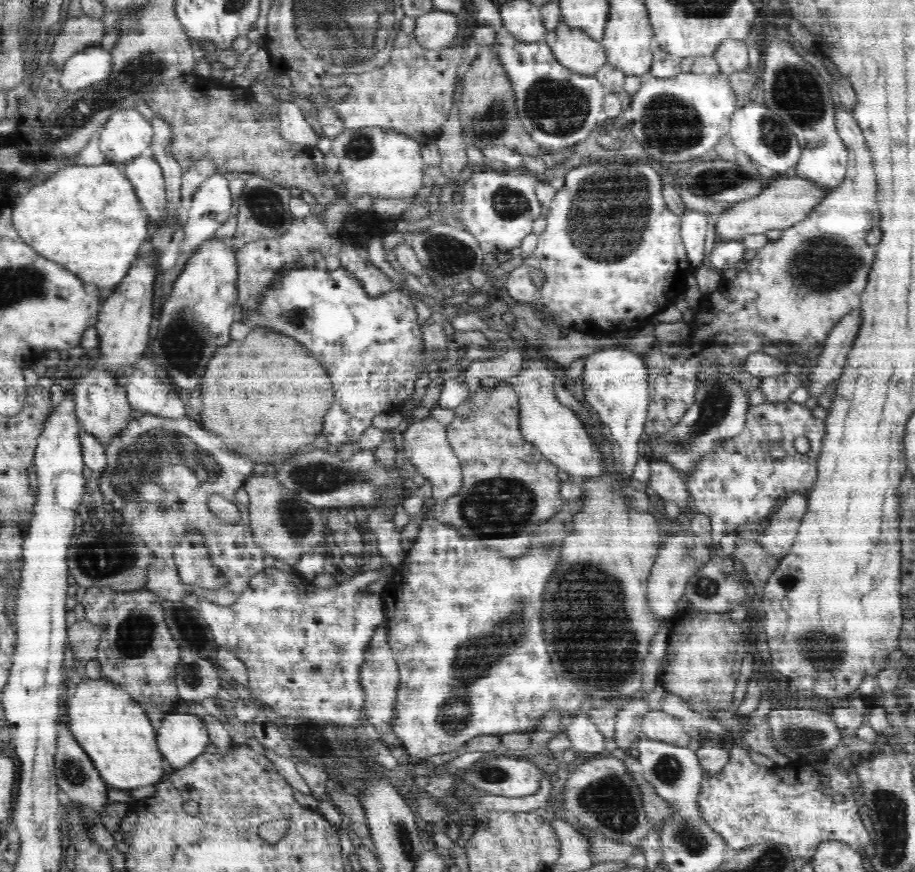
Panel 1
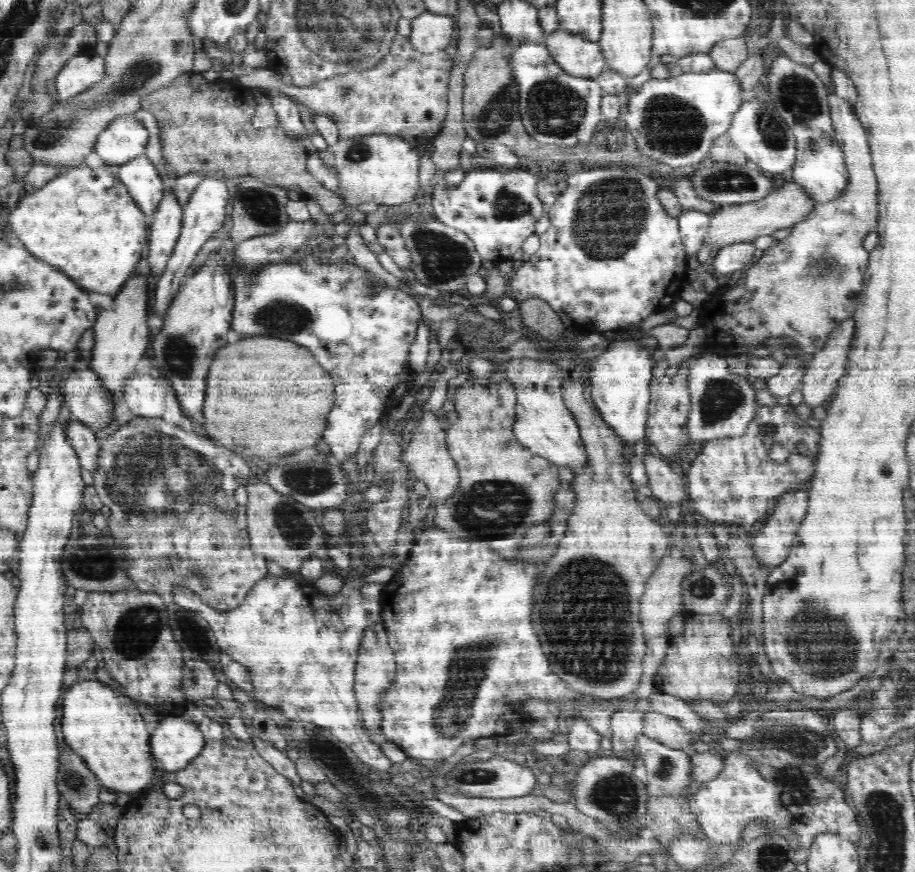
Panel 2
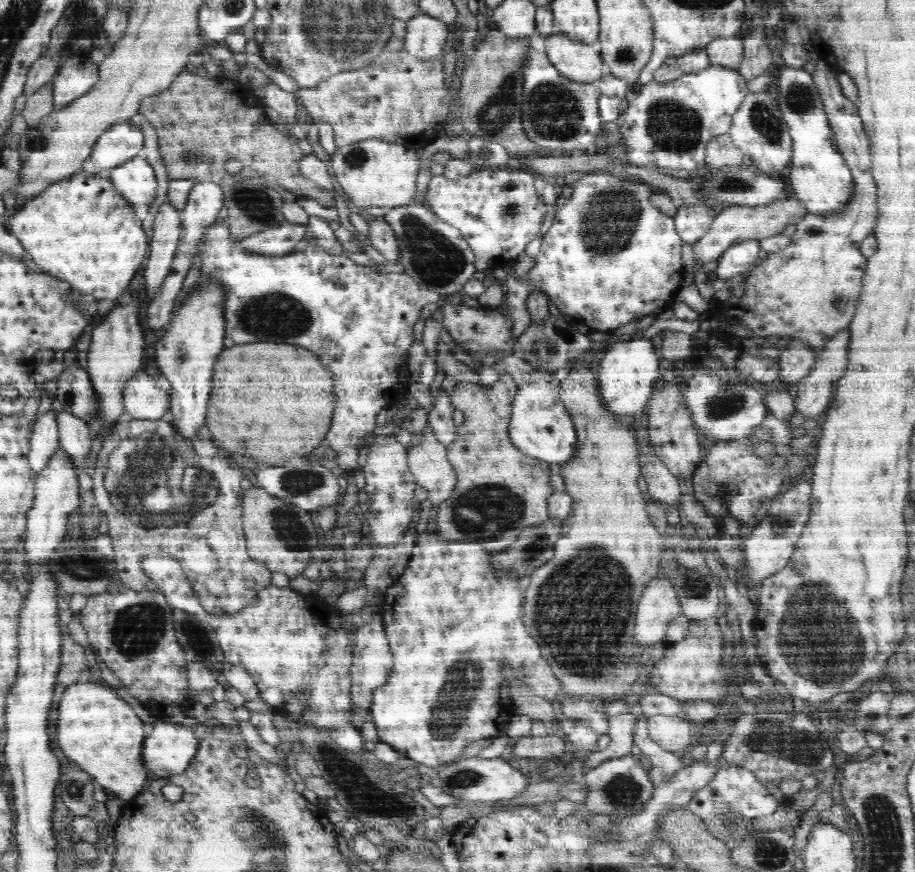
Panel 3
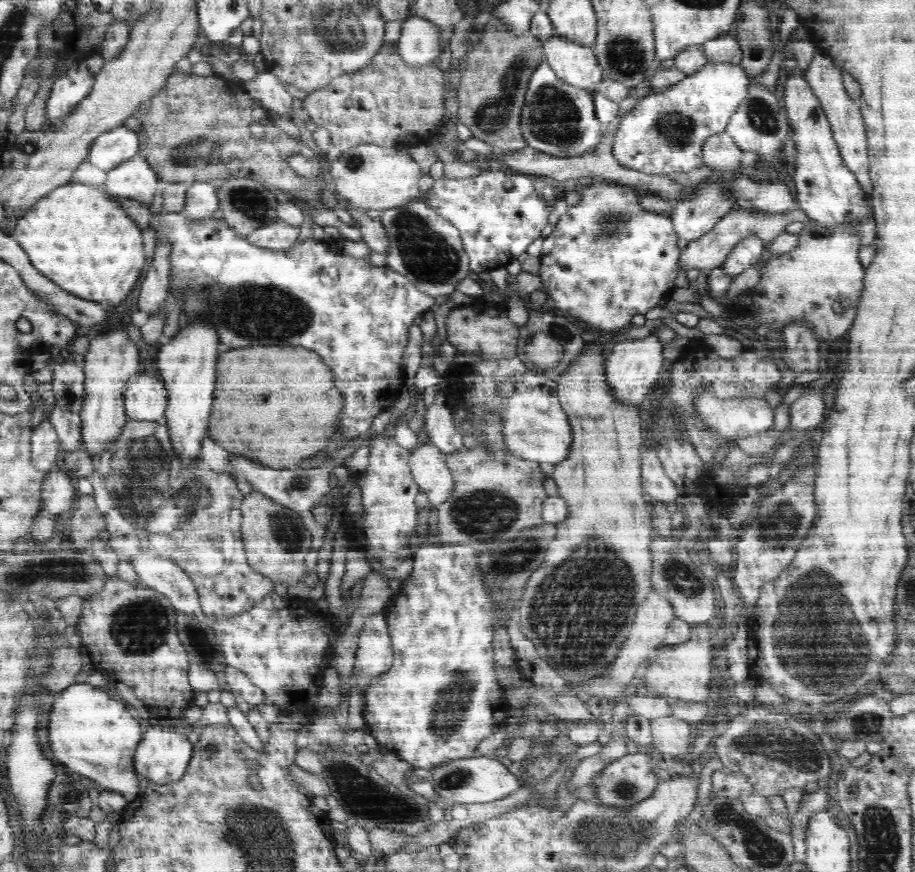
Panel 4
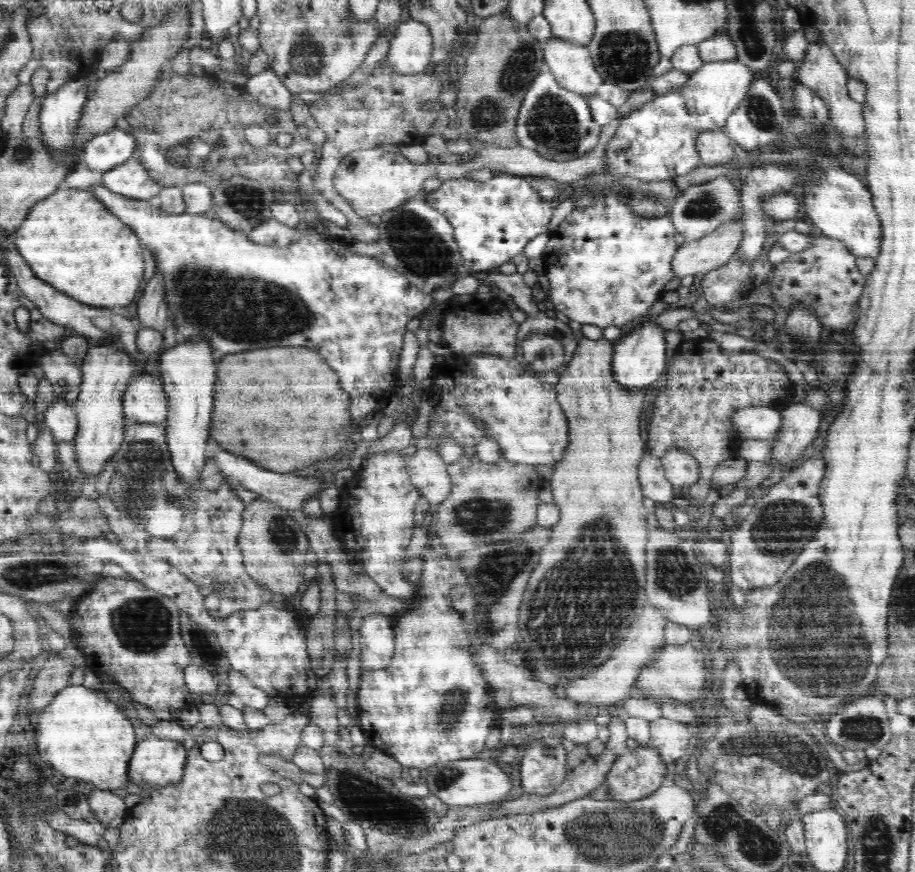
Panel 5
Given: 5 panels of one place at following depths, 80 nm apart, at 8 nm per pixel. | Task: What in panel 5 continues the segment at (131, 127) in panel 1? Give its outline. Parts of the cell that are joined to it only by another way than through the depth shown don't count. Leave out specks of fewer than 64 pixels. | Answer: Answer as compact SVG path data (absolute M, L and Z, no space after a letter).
M112 128L86 140L83 144L84 160L92 170L106 172L133 158L136 150L134 135Z

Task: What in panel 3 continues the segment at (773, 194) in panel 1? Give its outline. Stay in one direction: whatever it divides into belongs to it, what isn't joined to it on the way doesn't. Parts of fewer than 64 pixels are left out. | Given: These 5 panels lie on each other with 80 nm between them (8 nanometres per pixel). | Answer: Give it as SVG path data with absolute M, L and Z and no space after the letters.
M785 195L780 202L768 204L768 206L725 206L717 214L713 226L692 245L694 258L697 262L716 262L722 258L722 254L733 244L740 241L771 238L782 235L788 225L796 225L807 215L804 205L794 195Z

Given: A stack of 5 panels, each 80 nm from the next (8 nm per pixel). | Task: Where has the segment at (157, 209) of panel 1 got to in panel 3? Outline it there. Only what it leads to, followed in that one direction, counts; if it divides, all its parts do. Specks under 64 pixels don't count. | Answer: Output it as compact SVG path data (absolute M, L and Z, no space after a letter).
M144 155L136 156L121 166L107 171L114 190L121 194L143 222L156 198L156 174Z

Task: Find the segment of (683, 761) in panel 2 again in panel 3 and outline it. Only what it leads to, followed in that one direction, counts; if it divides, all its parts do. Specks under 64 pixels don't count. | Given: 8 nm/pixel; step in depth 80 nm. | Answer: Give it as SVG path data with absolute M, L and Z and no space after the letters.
M638 703L631 705L630 714L634 715L636 724L634 727L633 743L641 750L641 755L644 755L650 760L652 768L648 771L648 776L652 783L657 787L666 779L673 777L680 769L684 768L682 759L675 755L674 752L664 750L657 742L650 738L648 733L647 718L640 710Z

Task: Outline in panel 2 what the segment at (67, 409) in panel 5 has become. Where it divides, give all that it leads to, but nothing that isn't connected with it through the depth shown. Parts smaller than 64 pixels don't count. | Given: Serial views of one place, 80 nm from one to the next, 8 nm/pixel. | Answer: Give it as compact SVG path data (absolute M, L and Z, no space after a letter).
M72 420L68 426L68 439L76 449L81 468L94 472L98 466L97 458L101 445L94 430L87 428L80 421Z

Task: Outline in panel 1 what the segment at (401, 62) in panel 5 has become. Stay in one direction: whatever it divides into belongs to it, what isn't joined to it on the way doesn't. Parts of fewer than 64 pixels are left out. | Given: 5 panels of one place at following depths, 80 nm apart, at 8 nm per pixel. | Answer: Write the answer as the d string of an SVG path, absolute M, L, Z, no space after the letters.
M432 10L416 18L413 34L422 47L434 50L450 46L458 29L456 13Z

